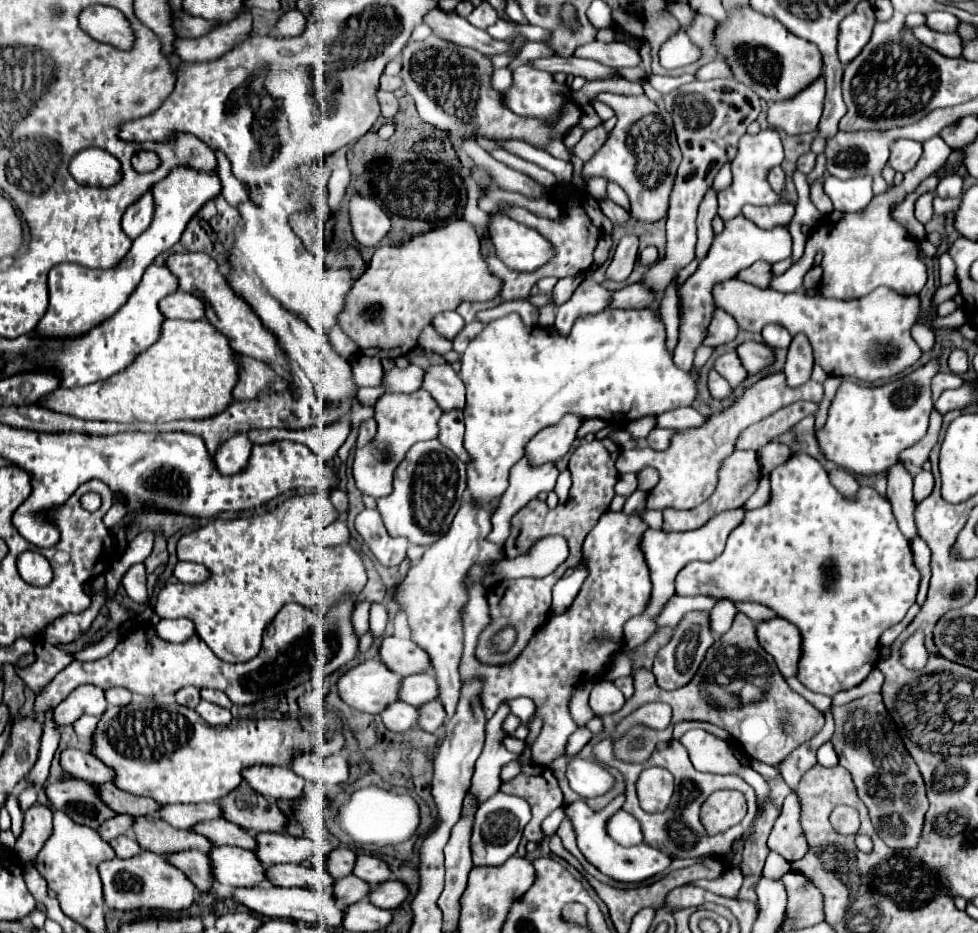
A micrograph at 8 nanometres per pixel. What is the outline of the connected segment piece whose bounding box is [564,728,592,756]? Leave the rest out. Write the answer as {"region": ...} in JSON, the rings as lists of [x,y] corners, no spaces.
{"region":[[[578,728],[570,738],[568,738],[568,744],[566,744],[566,754],[564,756],[574,756],[576,752],[582,750],[582,746],[590,740],[592,732],[586,730],[586,728]]]}

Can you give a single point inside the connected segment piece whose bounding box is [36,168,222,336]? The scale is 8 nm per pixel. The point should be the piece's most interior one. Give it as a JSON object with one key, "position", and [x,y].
{"position":[80,298]}

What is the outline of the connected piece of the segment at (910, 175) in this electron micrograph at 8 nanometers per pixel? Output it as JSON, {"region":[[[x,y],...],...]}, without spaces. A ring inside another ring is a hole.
{"region":[[[934,136],[934,138],[926,140],[924,142],[924,154],[922,154],[922,158],[918,160],[918,164],[910,172],[904,174],[904,182],[898,186],[898,202],[908,192],[912,192],[924,178],[928,178],[930,174],[934,174],[940,168],[944,168],[946,162],[948,162],[950,152],[952,152],[952,148],[940,136]]]}

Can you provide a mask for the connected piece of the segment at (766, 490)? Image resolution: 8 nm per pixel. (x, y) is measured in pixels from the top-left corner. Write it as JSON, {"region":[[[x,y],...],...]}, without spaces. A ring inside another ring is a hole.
{"region":[[[763,476],[759,482],[756,492],[747,500],[743,508],[746,511],[759,508],[770,500],[771,488],[768,476]]]}

